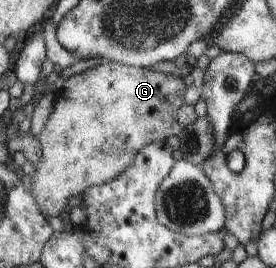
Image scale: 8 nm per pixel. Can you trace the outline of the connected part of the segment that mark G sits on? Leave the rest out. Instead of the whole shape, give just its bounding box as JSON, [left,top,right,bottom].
[25,60,184,216]

